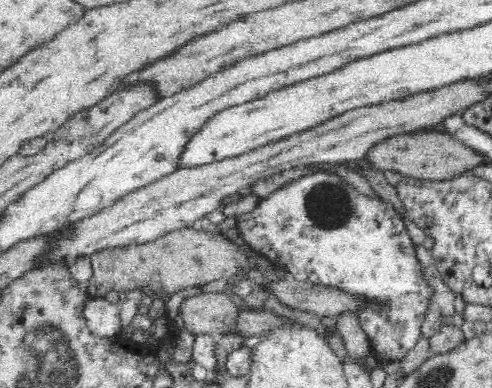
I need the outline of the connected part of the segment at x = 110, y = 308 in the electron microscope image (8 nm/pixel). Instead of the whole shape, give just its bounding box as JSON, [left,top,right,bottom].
[83,295,122,336]

